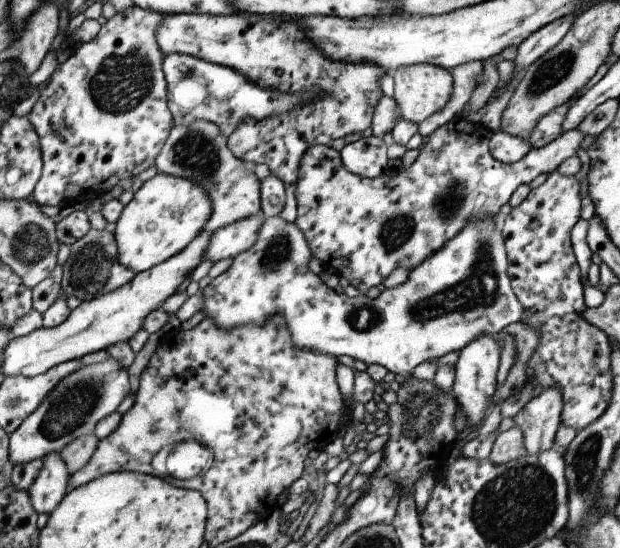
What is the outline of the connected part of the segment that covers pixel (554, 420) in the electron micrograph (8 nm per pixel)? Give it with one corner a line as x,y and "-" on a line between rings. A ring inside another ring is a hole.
547,388
530,399
513,416
521,430
526,455
547,451
553,447
554,433
561,422
561,394
558,389

